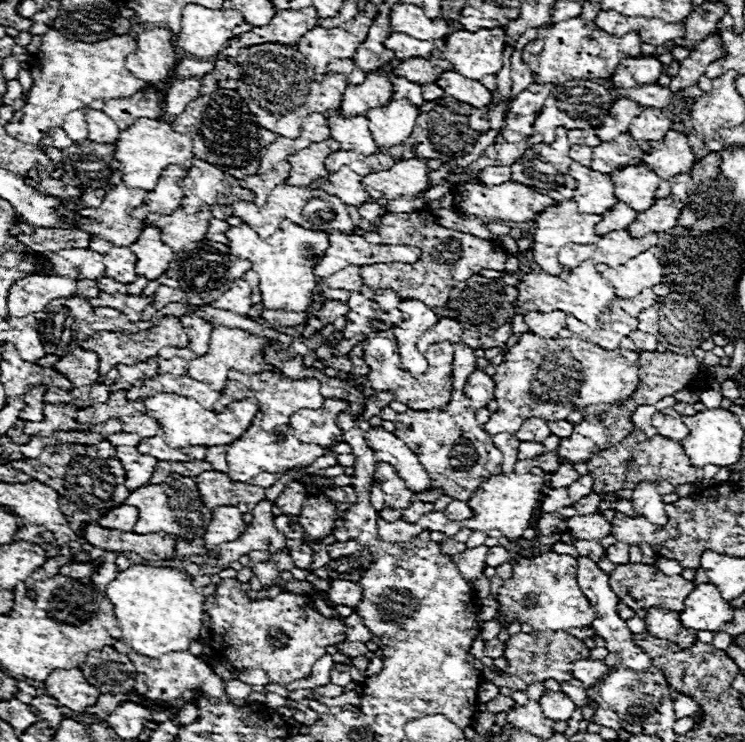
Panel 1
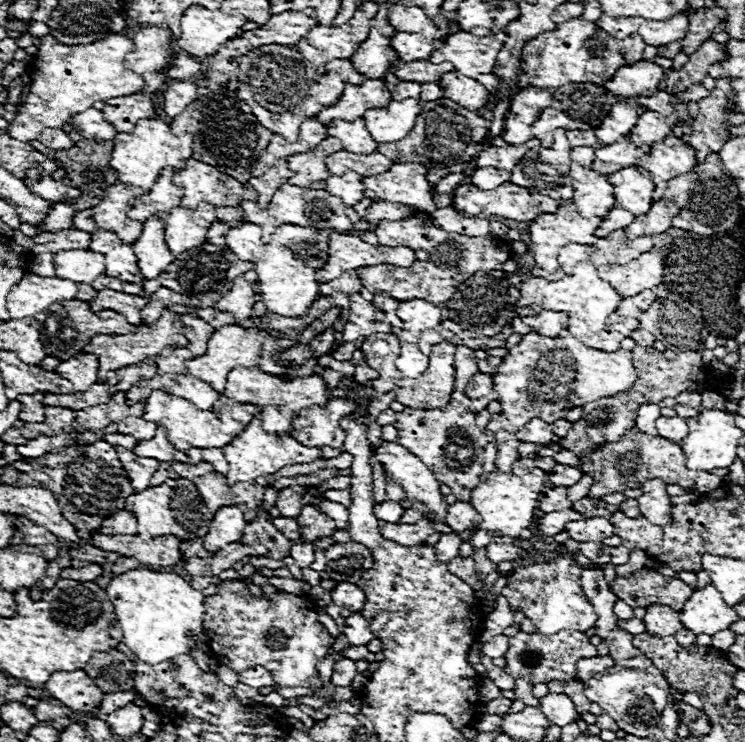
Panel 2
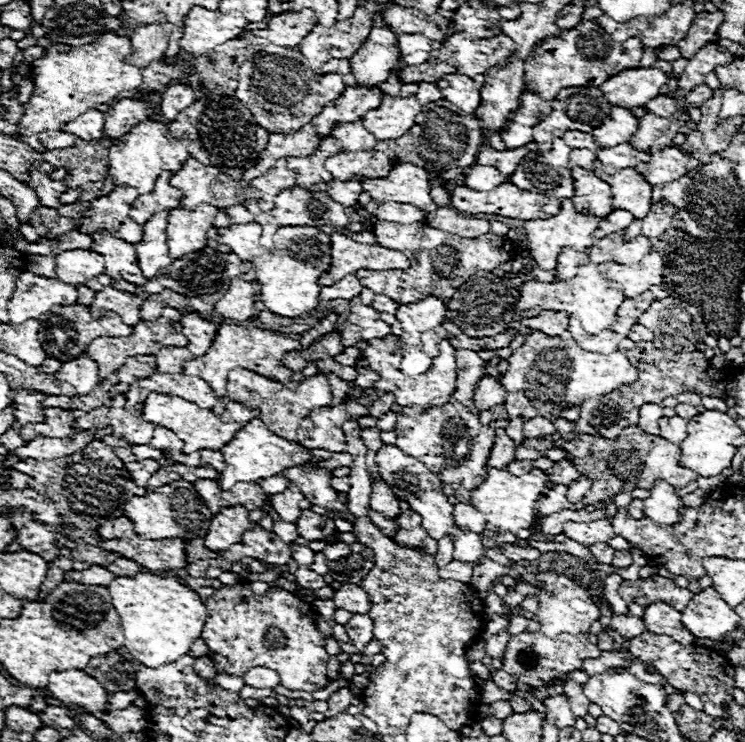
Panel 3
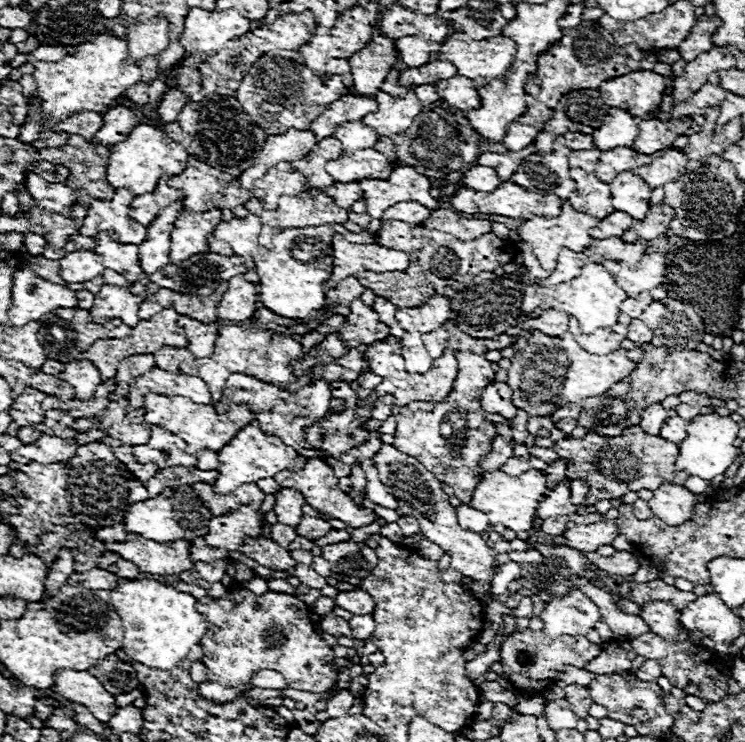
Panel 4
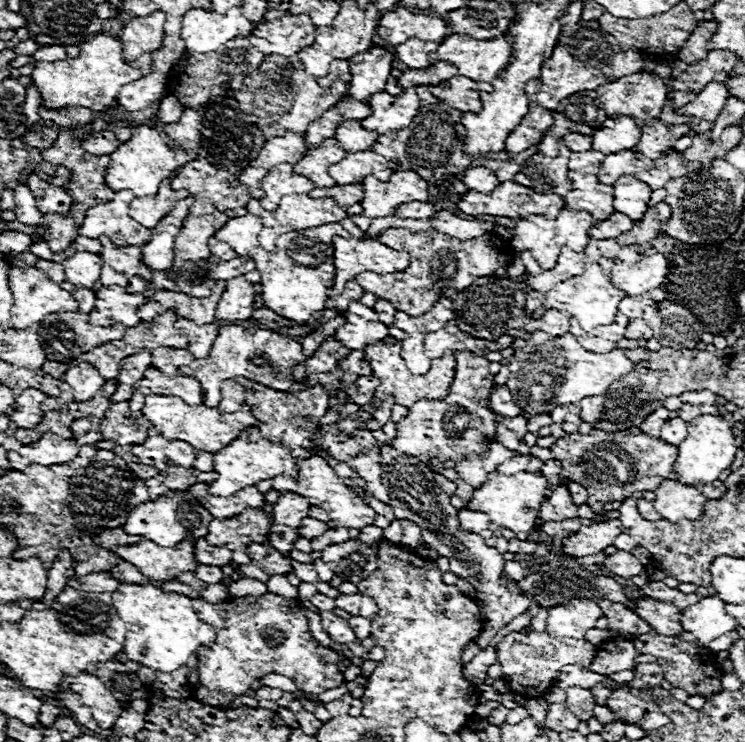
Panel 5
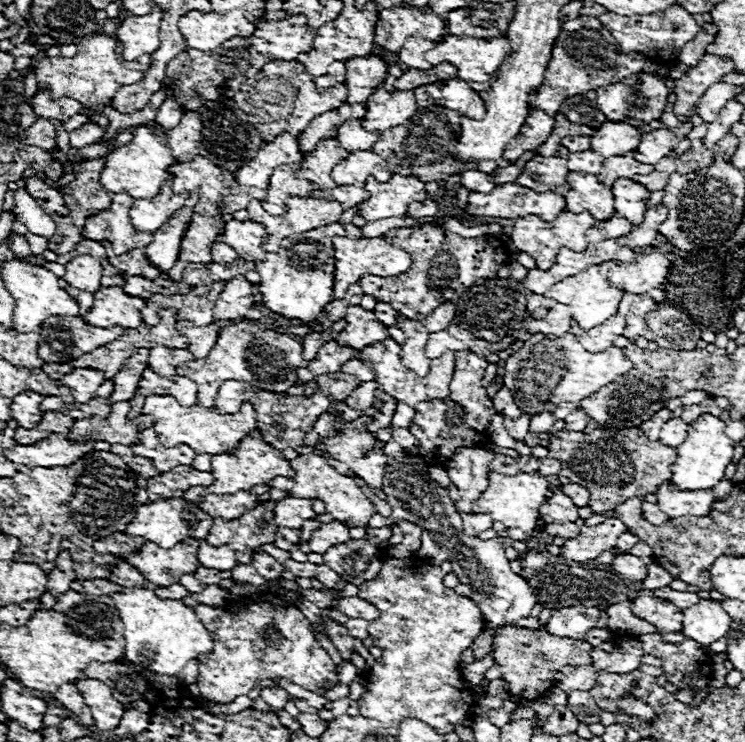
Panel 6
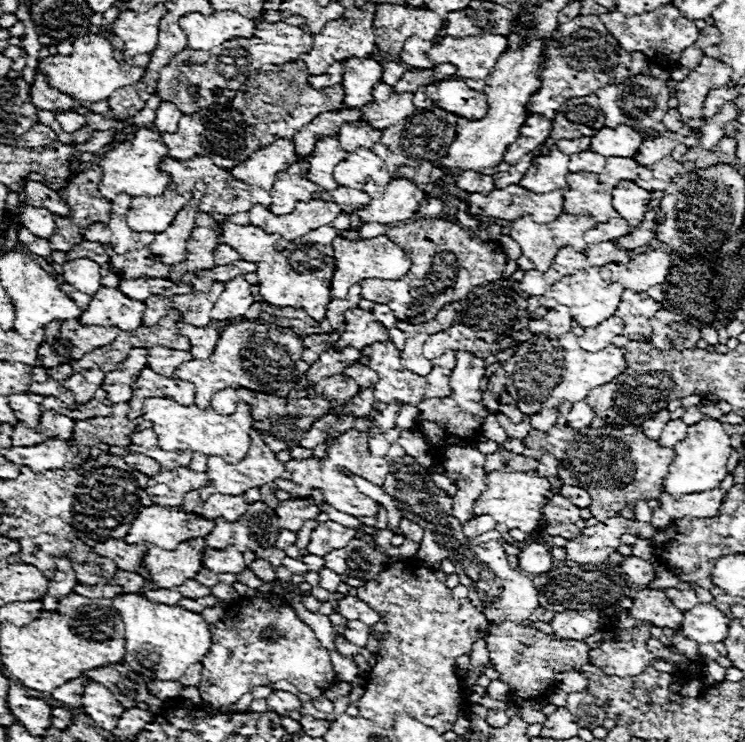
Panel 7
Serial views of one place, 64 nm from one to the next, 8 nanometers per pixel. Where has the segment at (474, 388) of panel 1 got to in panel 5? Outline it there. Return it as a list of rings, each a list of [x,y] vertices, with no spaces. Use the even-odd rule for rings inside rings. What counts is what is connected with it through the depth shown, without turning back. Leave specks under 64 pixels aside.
[[[496,386],[490,390],[490,408],[504,418],[516,418],[522,414],[522,408],[516,406],[512,394],[506,386]]]

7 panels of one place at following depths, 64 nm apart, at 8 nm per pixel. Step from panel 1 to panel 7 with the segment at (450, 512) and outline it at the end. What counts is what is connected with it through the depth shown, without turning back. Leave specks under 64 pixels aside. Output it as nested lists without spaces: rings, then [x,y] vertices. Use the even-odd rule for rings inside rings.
[[[474,516],[464,524],[464,536],[466,538],[476,538],[484,532],[490,532],[496,528],[496,522],[492,516]]]

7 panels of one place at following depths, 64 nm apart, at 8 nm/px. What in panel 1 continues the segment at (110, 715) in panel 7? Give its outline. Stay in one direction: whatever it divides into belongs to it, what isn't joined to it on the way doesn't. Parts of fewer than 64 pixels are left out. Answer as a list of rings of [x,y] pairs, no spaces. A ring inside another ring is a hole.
[[[80,668],[52,672],[44,682],[44,690],[48,696],[56,698],[62,706],[74,712],[84,712],[100,696],[98,688],[86,682]]]

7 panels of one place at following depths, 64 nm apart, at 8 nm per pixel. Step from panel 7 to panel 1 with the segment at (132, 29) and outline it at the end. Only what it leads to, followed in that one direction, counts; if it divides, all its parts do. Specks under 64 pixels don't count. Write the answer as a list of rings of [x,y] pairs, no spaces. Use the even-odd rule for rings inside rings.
[[[166,28],[144,30],[136,36],[138,50],[126,58],[126,68],[152,84],[166,82],[178,56],[172,46],[172,32]]]

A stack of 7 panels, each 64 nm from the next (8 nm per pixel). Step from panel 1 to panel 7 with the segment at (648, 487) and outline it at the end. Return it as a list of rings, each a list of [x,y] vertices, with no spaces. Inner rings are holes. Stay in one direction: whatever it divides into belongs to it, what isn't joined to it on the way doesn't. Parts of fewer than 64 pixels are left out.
[[[718,486],[710,492],[694,492],[686,494],[680,500],[674,500],[670,494],[664,492],[660,498],[660,508],[672,516],[672,520],[692,516],[692,518],[714,518],[724,502],[726,492]]]

